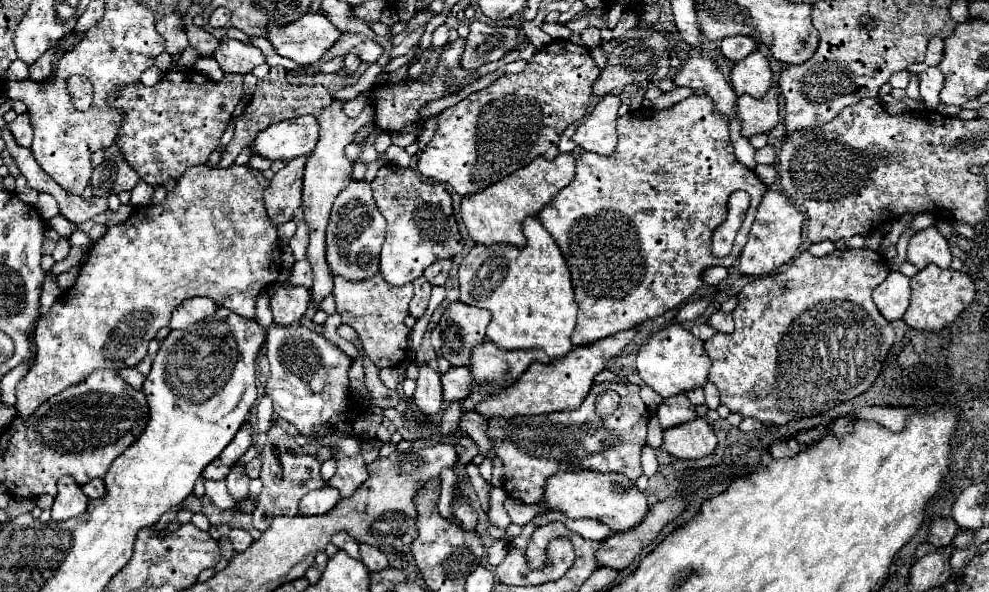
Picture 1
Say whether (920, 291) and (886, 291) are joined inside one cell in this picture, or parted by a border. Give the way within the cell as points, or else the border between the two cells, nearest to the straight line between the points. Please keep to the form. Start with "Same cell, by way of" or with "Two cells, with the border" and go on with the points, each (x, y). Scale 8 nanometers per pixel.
Two cells, with the border (902, 319), (910, 304), (911, 278)

